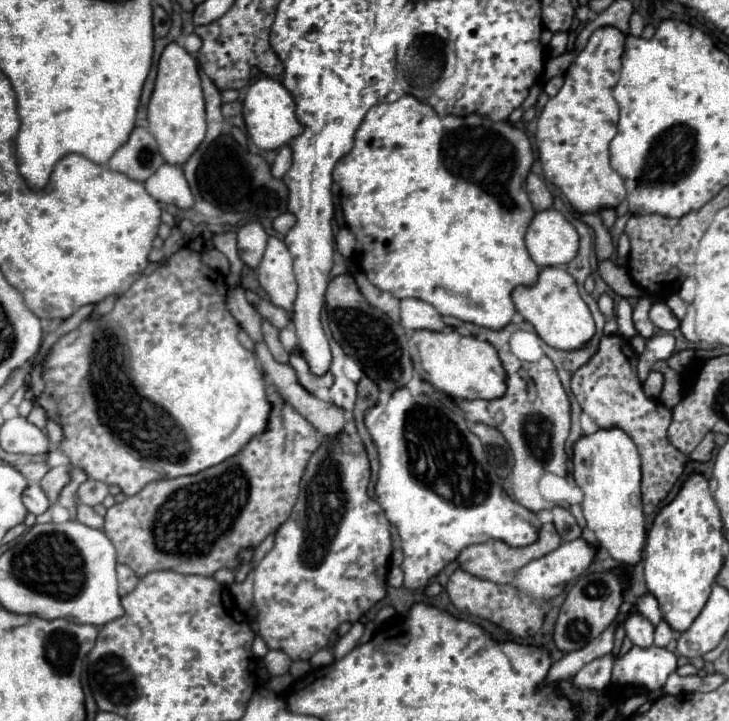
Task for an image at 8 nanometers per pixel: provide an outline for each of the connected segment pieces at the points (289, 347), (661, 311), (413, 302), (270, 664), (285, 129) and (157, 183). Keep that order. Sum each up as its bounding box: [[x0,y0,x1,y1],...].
[[280,325,298,353],[650,303,680,333],[400,299,446,331],[264,651,292,675],[244,77,302,151],[144,163,194,209]]

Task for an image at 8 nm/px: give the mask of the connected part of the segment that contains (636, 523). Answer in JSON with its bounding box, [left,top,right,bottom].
[572,427,646,565]

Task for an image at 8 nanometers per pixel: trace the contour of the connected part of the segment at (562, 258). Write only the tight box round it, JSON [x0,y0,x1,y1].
[526,209,578,267]

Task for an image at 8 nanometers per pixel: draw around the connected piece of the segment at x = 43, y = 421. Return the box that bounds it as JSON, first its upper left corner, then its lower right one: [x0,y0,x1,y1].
[24,403,56,435]

